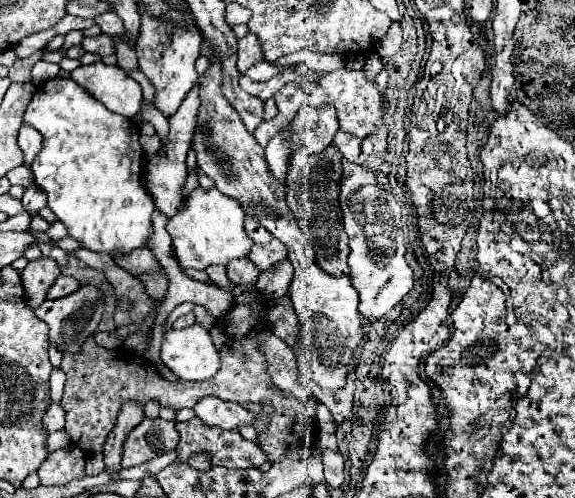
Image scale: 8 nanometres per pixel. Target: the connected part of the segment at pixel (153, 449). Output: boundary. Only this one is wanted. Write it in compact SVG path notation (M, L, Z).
M145 417L137 429L129 433L123 445L121 467L135 467L153 457L175 449L179 443L179 433L175 429L175 421L165 421L161 417L149 419Z

